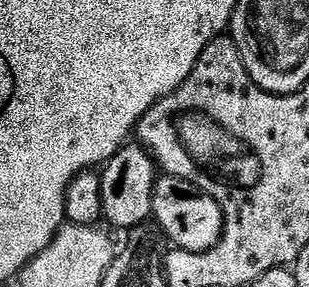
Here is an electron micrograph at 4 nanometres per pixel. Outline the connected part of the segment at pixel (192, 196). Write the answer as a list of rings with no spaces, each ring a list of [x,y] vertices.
[[[168,176],[158,177],[153,189],[152,217],[155,222],[157,218],[162,232],[173,241],[172,245],[176,249],[196,254],[207,252],[211,248],[215,248],[215,244],[219,244],[225,223],[225,217],[219,204],[215,204],[215,200],[211,196],[207,196],[207,192],[195,188],[195,184],[191,184],[187,180]]]

